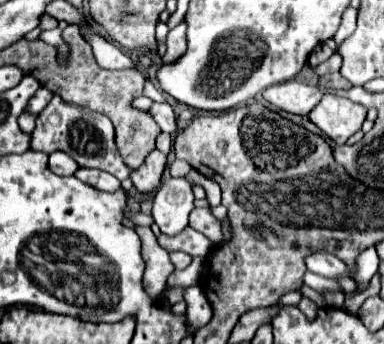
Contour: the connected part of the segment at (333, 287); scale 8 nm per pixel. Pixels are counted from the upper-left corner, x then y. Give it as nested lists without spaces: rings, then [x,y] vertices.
[[[308,271],[308,273],[304,275],[304,283],[306,283],[308,287],[320,291],[320,293],[344,293],[338,281],[326,279],[326,277],[320,277],[320,275],[314,275],[312,271]]]

